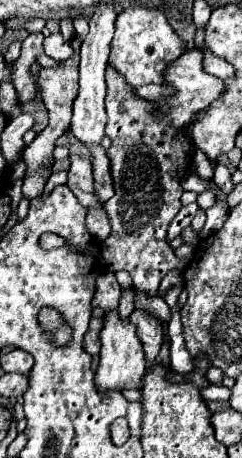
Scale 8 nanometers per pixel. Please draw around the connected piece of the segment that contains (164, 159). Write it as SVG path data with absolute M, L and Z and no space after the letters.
M107 67L107 129L111 147L105 151L111 159L115 195L105 203L111 221L111 235L103 241L103 259L109 271L129 271L137 291L157 295L159 281L171 271L183 271L189 259L181 259L167 245L167 227L181 209L181 179L189 173L193 161L191 125L173 127L167 113L155 101L141 99L125 83L119 71Z

